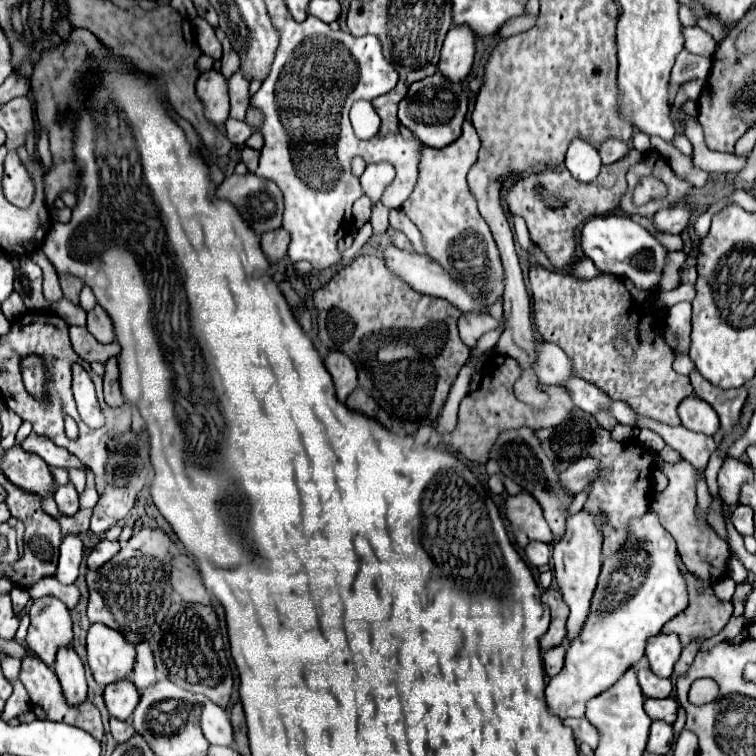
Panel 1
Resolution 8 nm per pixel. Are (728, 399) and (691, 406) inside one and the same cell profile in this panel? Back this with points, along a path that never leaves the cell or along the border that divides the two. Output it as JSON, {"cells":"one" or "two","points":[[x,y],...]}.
{"cells":"two","points":[[694,393],[695,396],[698,396],[700,399],[705,400],[705,402],[708,402],[715,409],[716,415],[719,415],[720,418],[720,431]]}

